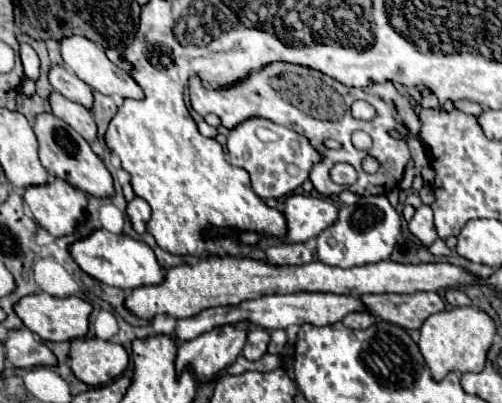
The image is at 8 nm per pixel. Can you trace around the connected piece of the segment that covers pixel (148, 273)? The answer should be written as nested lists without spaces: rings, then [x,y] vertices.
[[[95,229],[89,237],[83,237],[83,239],[77,239],[75,243],[71,243],[69,255],[93,279],[97,279],[105,285],[111,285],[111,287],[125,289],[125,291],[131,291],[141,285],[157,285],[163,279],[161,265],[157,263],[155,253],[145,243],[135,241],[127,235],[109,233],[107,229]]]

